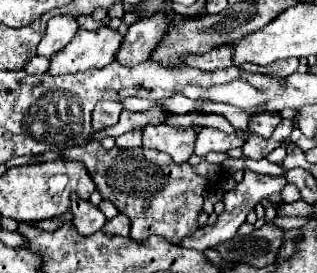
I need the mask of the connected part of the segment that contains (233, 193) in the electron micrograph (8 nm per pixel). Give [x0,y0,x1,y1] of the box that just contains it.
[180,170,286,252]

